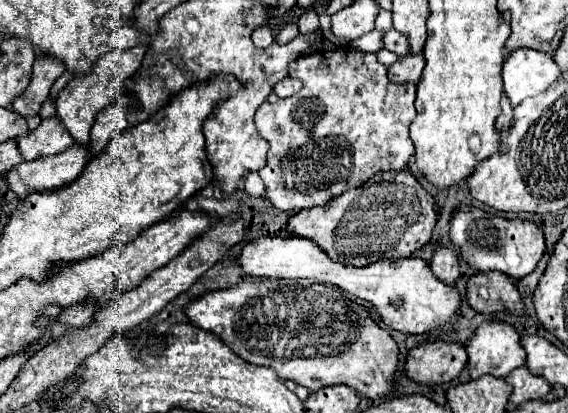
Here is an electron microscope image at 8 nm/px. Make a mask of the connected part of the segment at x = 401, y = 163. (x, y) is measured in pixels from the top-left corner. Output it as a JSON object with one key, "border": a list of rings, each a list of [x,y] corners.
{"border":[[[343,46],[339,50],[319,50],[319,52],[313,52],[313,54],[307,54],[307,58],[297,58],[295,62],[291,62],[289,66],[289,76],[291,78],[299,78],[303,82],[303,88],[299,94],[295,96],[289,96],[289,98],[283,98],[283,100],[277,100],[275,104],[261,104],[257,114],[255,114],[255,126],[257,126],[257,132],[261,138],[265,138],[269,142],[269,152],[267,152],[267,164],[265,168],[259,170],[259,176],[261,180],[265,182],[265,190],[267,190],[267,198],[269,202],[283,210],[283,212],[297,212],[297,210],[303,210],[303,208],[313,208],[313,206],[323,206],[327,204],[331,198],[343,194],[345,190],[349,188],[357,188],[361,186],[367,178],[371,178],[371,174],[375,172],[383,172],[383,170],[403,170],[413,154],[413,142],[411,142],[411,136],[409,136],[409,126],[413,122],[413,114],[415,114],[415,106],[413,106],[413,100],[415,100],[415,84],[393,84],[389,78],[387,78],[387,68],[383,64],[377,62],[375,54],[365,54],[365,52],[359,52],[355,48],[349,48],[349,46]]]}

